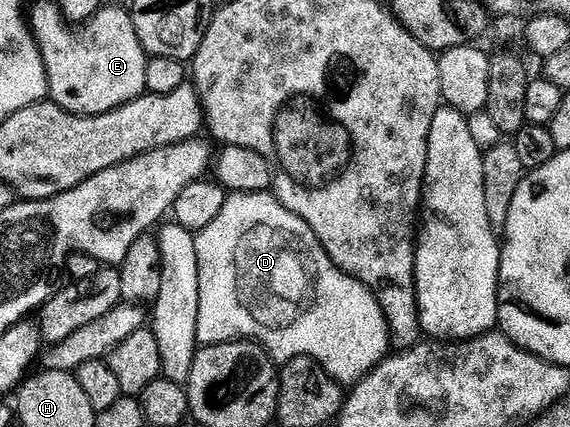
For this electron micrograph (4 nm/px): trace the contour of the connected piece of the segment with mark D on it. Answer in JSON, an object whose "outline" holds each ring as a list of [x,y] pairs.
{"outline":[[[230,193],[219,216],[195,237],[199,260],[197,340],[201,346],[232,342],[236,338],[256,340],[278,364],[301,354],[313,358],[346,388],[360,382],[390,353],[389,325],[373,293],[359,280],[341,272],[327,256],[323,244],[319,244],[315,232],[285,207],[276,193]]]}

